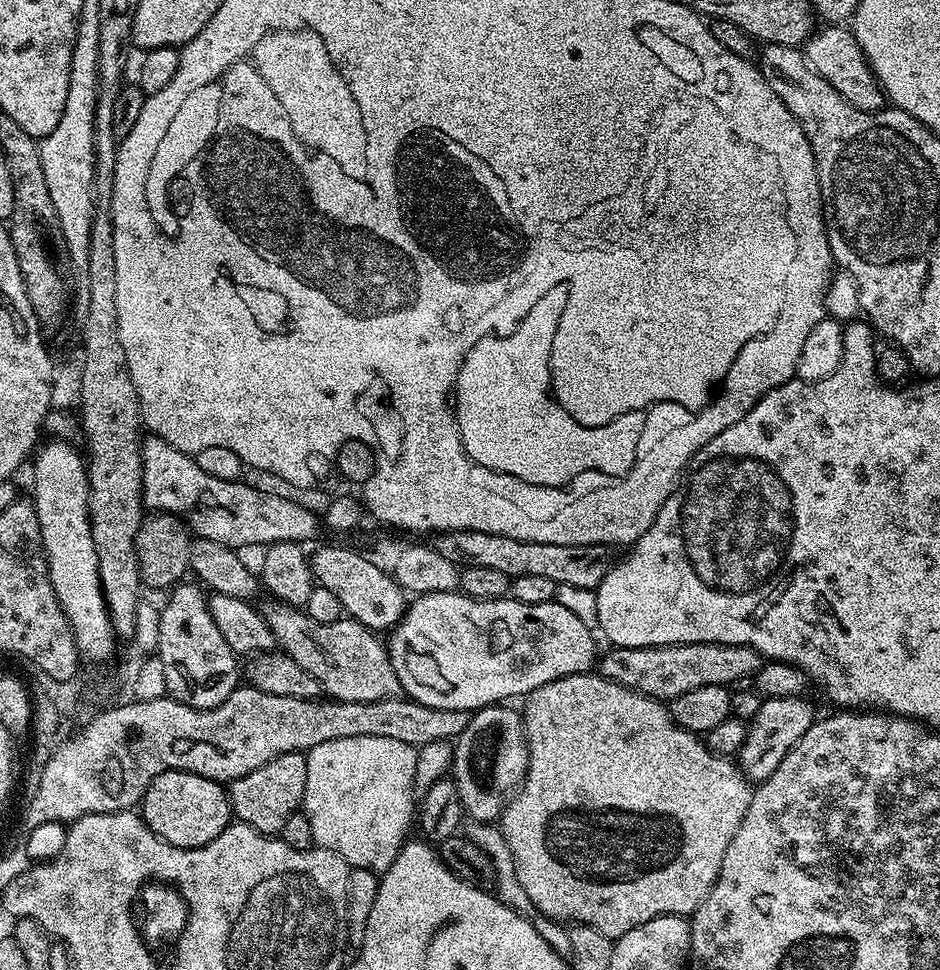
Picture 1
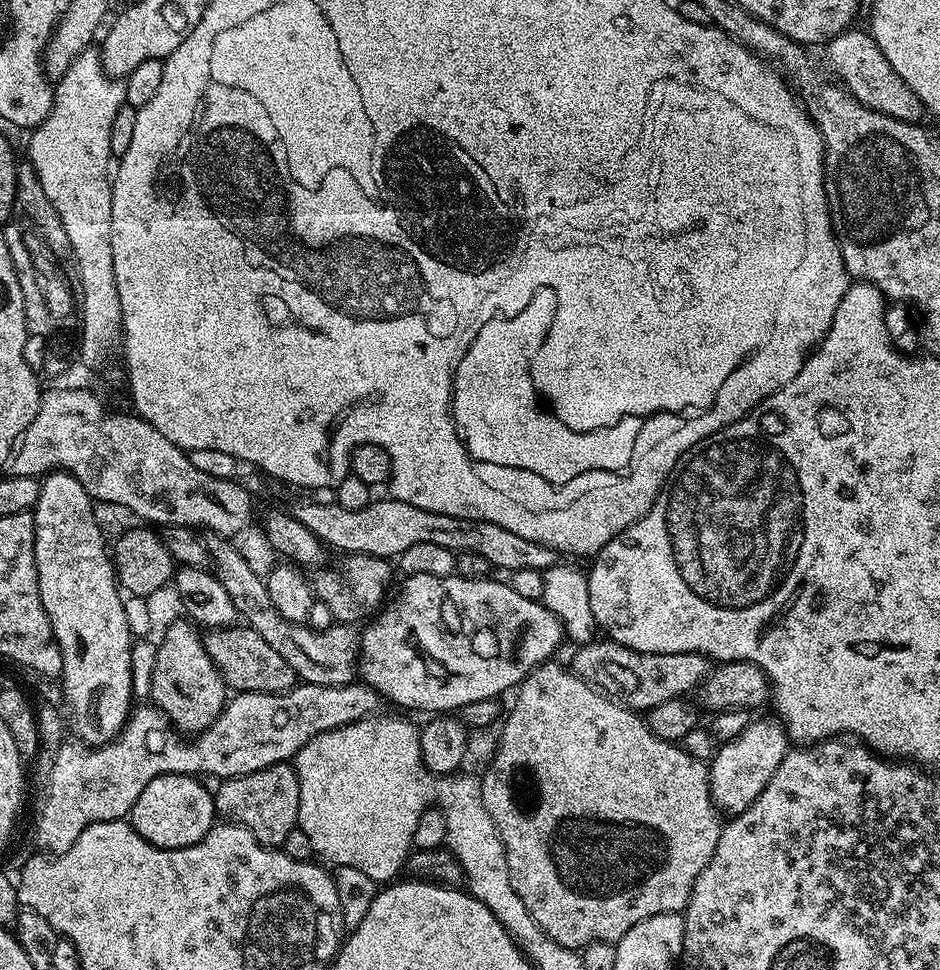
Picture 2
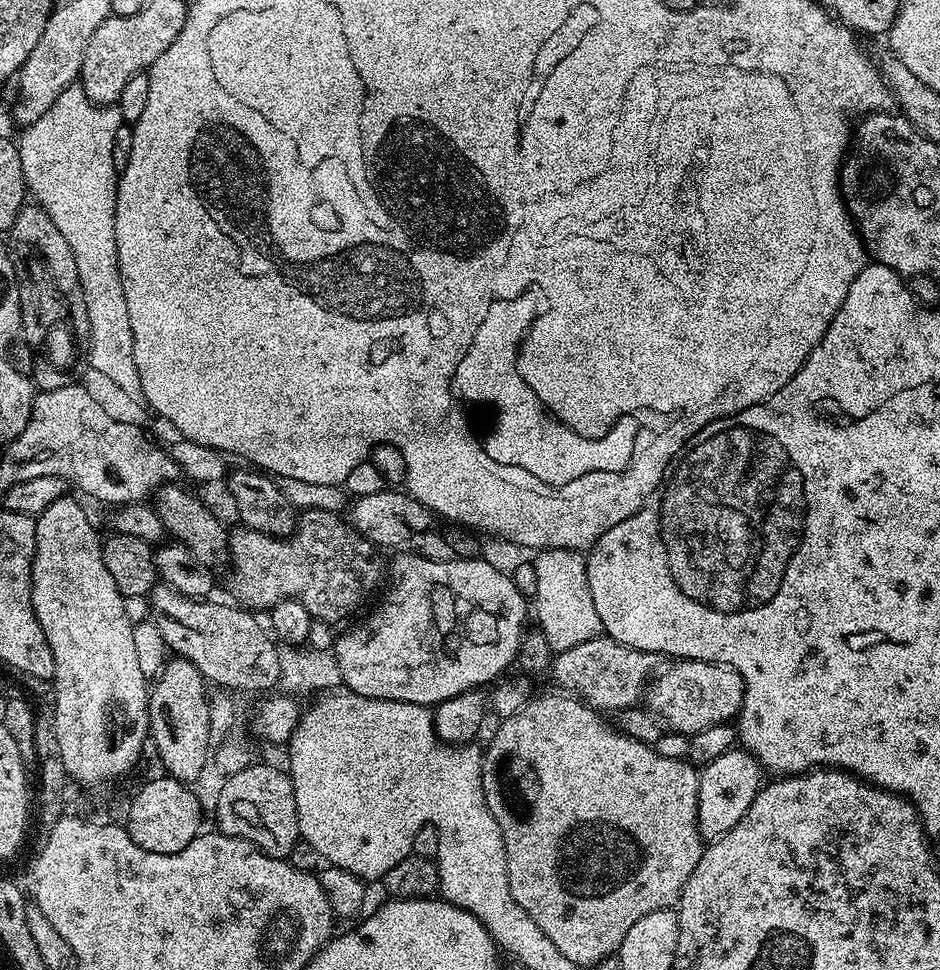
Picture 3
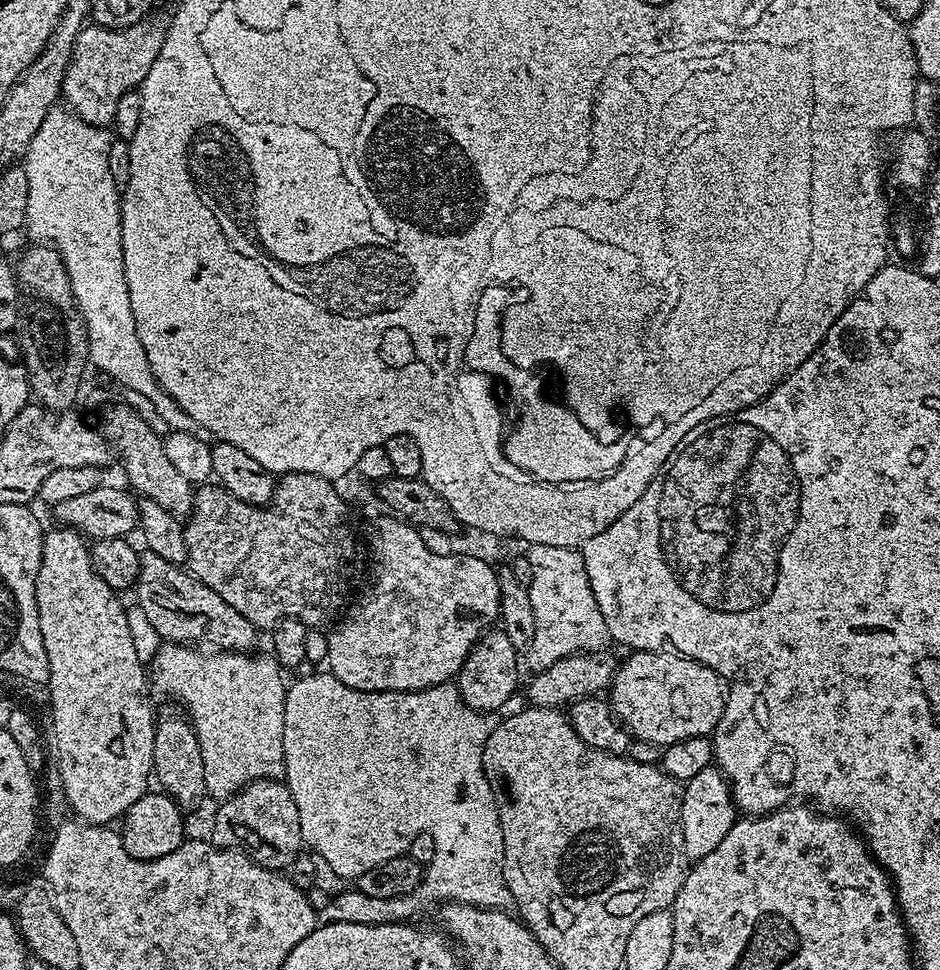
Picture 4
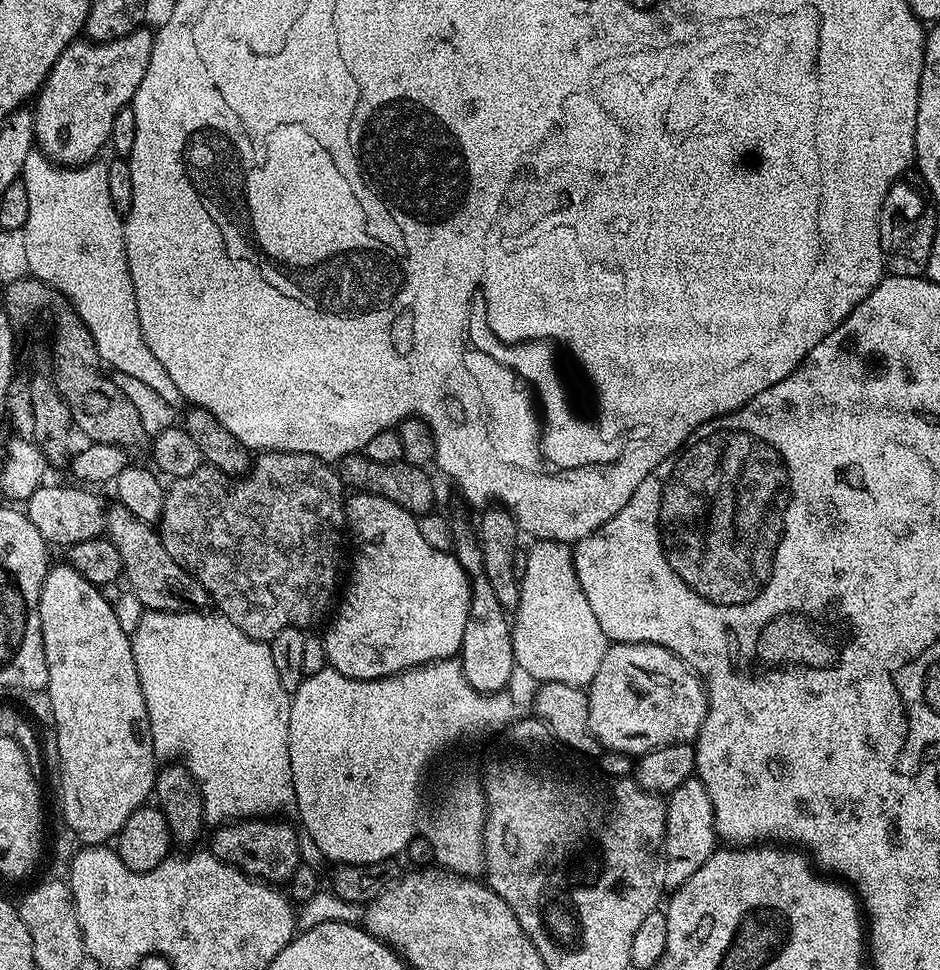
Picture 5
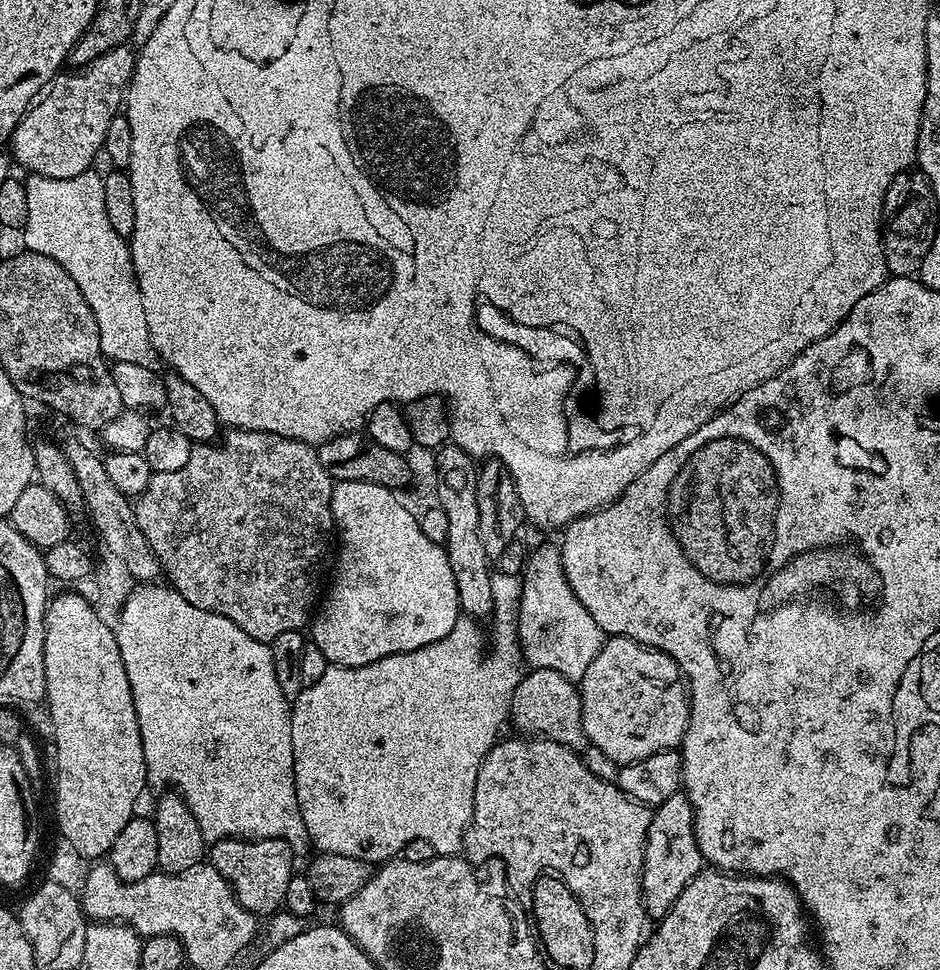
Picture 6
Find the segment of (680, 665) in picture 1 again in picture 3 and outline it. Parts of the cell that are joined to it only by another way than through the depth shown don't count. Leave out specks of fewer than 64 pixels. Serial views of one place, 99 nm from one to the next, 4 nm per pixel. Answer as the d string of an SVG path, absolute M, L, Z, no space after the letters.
M601 634L590 638L590 642L581 642L579 646L570 646L570 650L555 653L550 660L550 676L564 687L561 689L565 693L583 700L592 708L615 714L641 703L657 671L656 660L657 653L631 648Z

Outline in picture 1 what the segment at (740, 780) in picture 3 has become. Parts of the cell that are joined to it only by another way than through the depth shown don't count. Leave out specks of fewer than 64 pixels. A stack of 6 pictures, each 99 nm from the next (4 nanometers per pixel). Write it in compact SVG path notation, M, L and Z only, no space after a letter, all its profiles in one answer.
M787 696L786 698L765 699L760 705L758 714L748 724L746 742L742 742L738 753L738 768L749 781L759 782L770 778L778 770L778 762L790 754L790 750L810 730L812 721L817 719L818 712L804 696Z

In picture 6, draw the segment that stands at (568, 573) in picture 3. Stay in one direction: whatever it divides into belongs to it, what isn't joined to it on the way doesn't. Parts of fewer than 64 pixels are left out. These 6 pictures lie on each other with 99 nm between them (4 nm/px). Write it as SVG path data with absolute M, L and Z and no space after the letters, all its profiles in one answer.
M559 543L540 544L533 552L531 549L524 557L524 570L519 583L522 586L522 594L516 634L520 638L520 650L524 654L525 665L529 669L554 670L554 674L562 674L562 678L579 682L590 667L590 662L598 658L598 650L604 645L606 633L600 629L598 622L594 622L594 618L590 618L586 606L578 602L578 594L570 590L570 582L566 582L566 570L562 570Z

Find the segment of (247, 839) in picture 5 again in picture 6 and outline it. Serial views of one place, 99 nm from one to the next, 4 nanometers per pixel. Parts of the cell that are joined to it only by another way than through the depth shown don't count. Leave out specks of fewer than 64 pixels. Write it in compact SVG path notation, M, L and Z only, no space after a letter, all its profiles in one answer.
M218 840L211 845L210 863L218 870L218 874L222 874L222 878L226 878L238 902L242 902L245 910L253 916L267 918L281 911L286 898L286 886L294 874L292 847L285 840Z

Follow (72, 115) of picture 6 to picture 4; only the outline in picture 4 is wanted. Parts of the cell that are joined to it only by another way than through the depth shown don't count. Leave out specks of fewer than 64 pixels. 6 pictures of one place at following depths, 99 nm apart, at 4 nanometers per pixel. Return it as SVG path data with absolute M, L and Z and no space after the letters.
M145 18L134 26L122 30L100 28L97 24L89 23L80 31L74 42L70 66L66 70L62 100L75 116L82 118L82 122L99 128L111 125L114 110L118 110L118 101L122 99L122 94L139 89L146 74L150 74L150 66L154 66L154 58L158 58L158 50L162 50L162 42L168 33L167 23L163 19L161 21L152 19Z

